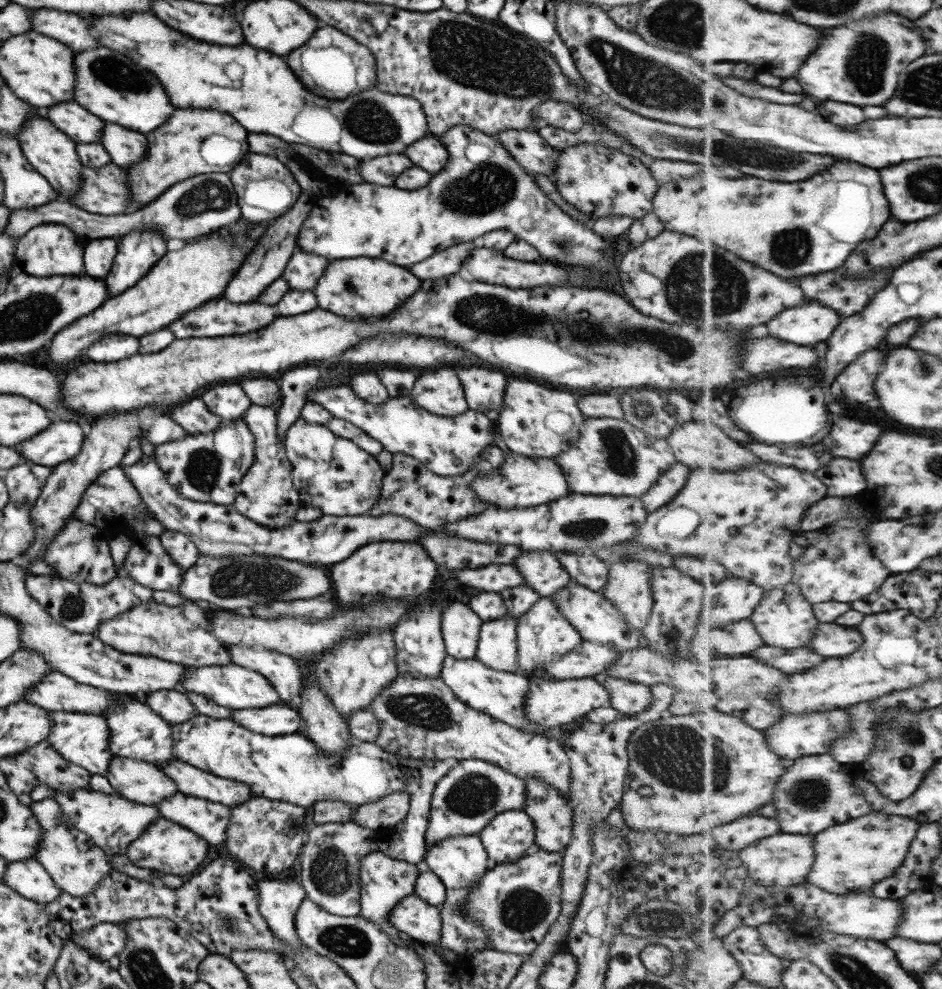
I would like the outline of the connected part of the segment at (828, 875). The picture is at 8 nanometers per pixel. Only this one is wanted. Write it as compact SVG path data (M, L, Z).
M875 810L848 824L830 828L818 836L818 862L810 874L810 883L840 895L873 890L904 866L912 842L915 842L922 826L920 821L907 816L889 815Z

